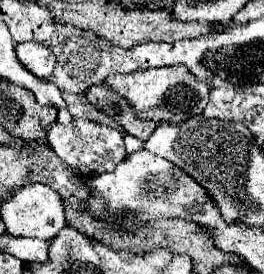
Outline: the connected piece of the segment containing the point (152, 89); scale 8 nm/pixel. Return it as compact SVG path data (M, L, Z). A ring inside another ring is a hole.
M170 65L170 67L156 67L156 69L142 69L130 75L110 75L106 83L118 91L126 101L136 109L138 117L142 119L158 119L166 123L182 123L192 115L202 113L208 103L210 87L204 81L192 77L192 73L184 65Z

